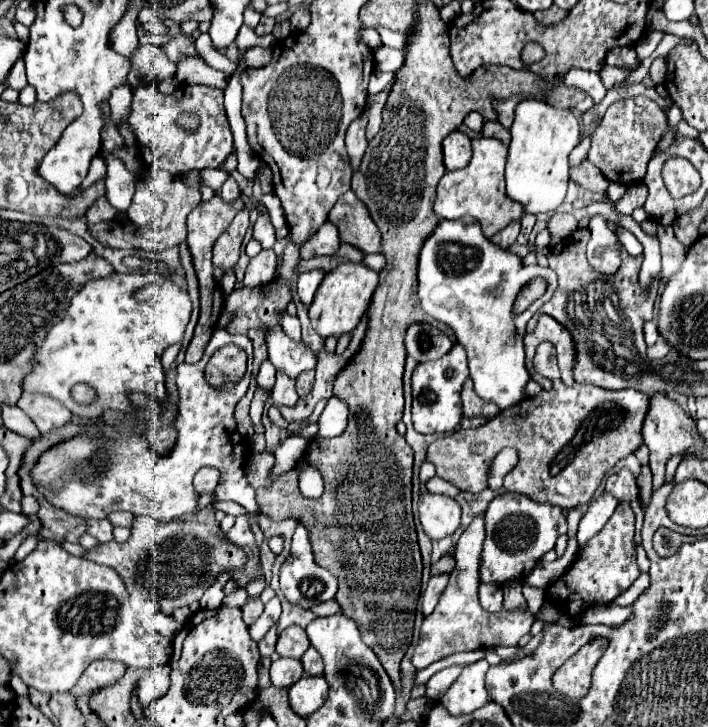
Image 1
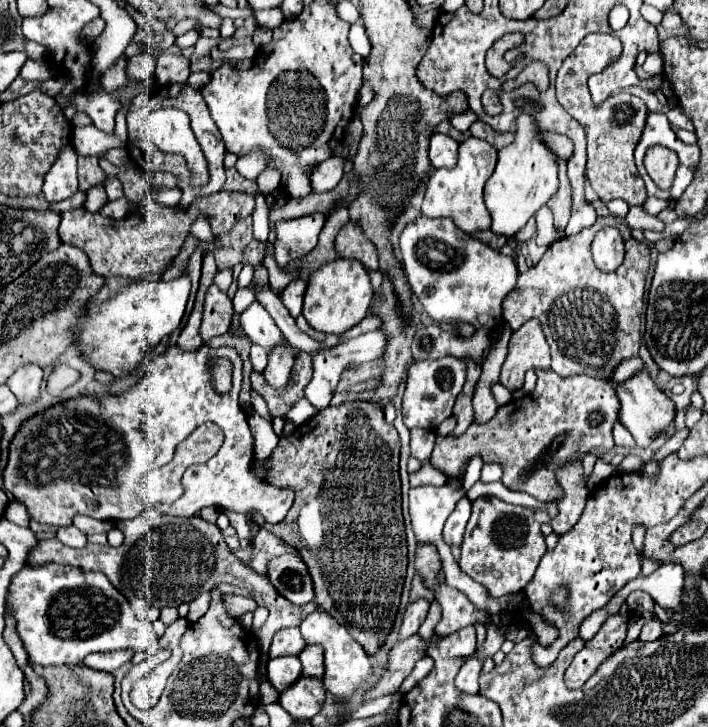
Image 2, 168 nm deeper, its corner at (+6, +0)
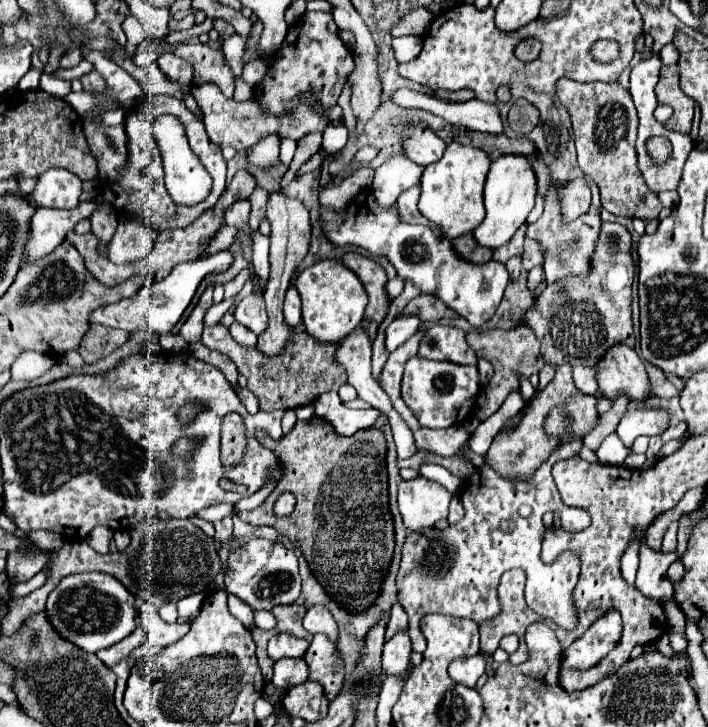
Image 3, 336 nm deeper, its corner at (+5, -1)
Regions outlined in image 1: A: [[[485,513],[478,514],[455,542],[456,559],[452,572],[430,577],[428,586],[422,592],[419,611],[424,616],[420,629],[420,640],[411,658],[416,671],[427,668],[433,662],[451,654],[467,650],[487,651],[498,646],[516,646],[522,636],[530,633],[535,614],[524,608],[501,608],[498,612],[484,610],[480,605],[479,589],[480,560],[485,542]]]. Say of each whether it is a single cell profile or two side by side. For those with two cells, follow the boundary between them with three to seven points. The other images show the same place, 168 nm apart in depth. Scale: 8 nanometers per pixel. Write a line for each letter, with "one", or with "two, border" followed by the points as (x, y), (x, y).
A: two, border (449, 573), (449, 579), (432, 611), (424, 617)

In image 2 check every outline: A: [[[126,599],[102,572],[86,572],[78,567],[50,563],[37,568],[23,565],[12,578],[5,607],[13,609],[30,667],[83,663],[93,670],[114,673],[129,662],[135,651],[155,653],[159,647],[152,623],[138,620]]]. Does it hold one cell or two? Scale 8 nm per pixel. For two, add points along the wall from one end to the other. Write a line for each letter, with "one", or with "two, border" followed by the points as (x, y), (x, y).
A: two, border (134, 651), (125, 649), (91, 652), (82, 660), (83, 662)

